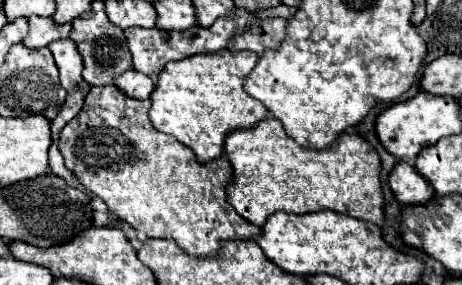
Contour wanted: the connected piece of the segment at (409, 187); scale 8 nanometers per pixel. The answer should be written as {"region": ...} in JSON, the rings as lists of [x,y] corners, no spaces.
{"region":[[[399,161],[389,175],[389,187],[399,203],[427,203],[427,199],[435,197],[431,185],[405,161]]]}

